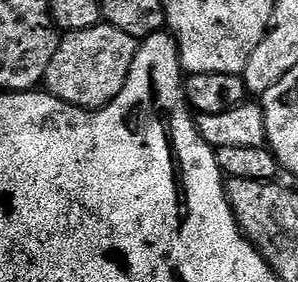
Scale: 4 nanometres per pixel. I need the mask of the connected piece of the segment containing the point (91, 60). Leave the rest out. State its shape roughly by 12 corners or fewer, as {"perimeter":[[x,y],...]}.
{"perimeter":[[103,22],[61,35],[43,87],[89,110],[118,98],[138,41]]}

